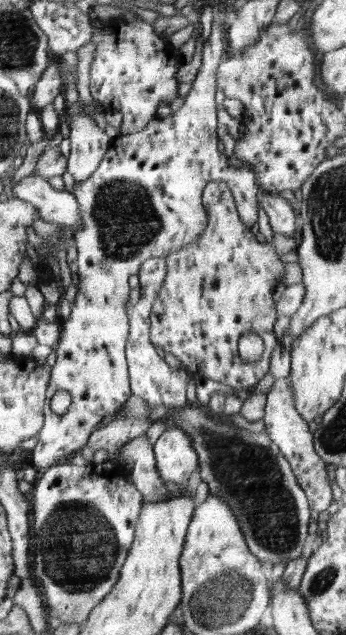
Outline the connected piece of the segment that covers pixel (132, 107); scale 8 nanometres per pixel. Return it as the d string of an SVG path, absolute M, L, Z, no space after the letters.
M124 16L108 20L92 21L96 28L92 41L96 44L95 57L90 71L90 94L93 99L107 112L118 112L122 115L121 134L135 134L144 130L152 121L156 120L157 108L164 103L170 104L179 97L179 80L177 74L183 66L183 56L179 52L172 51L171 46L163 37L156 33L156 27L142 19L125 18Z

